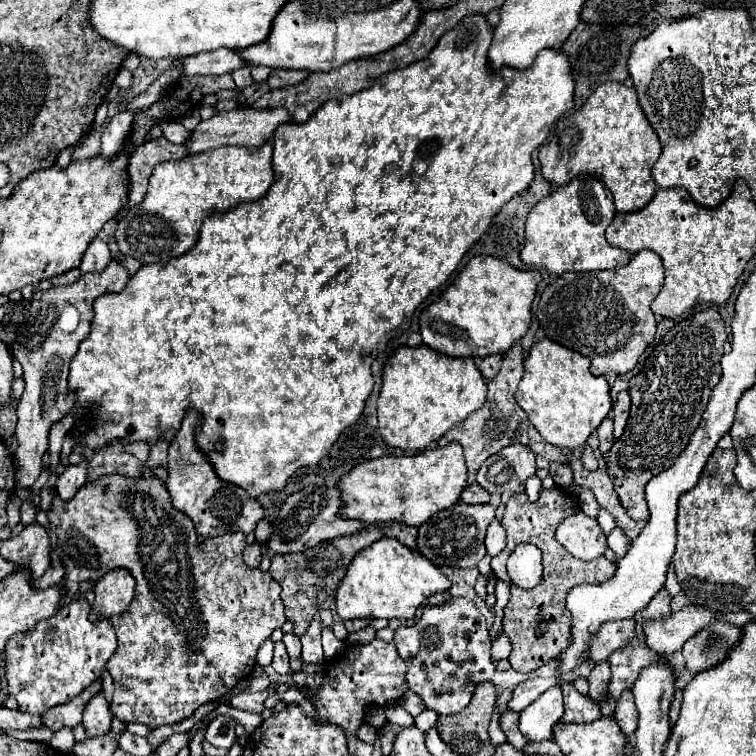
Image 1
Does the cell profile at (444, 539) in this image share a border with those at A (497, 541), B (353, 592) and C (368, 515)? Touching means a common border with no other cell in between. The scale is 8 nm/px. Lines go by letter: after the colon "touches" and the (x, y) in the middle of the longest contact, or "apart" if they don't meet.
A: touches (485, 535)
B: touches (427, 558)
C: touches (438, 511)

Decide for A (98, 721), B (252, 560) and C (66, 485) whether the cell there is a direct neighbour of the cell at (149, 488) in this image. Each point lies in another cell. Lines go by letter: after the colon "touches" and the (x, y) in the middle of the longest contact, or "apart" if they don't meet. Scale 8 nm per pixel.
A: touches (110, 709)
B: touches (244, 559)
C: touches (74, 493)

